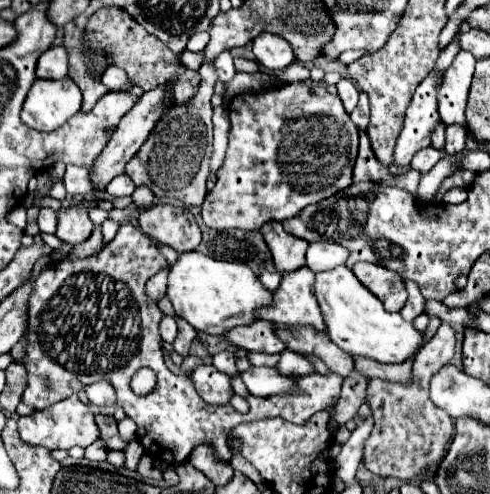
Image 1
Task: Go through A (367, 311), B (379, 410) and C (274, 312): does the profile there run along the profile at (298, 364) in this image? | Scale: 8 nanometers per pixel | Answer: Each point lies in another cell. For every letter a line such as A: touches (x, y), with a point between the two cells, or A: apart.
A: apart
B: apart
C: apart

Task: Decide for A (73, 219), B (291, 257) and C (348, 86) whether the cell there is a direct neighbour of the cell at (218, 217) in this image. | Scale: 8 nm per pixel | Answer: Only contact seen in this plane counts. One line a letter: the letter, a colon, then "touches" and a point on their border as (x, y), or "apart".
A: apart
B: touches (270, 220)
C: touches (341, 100)

